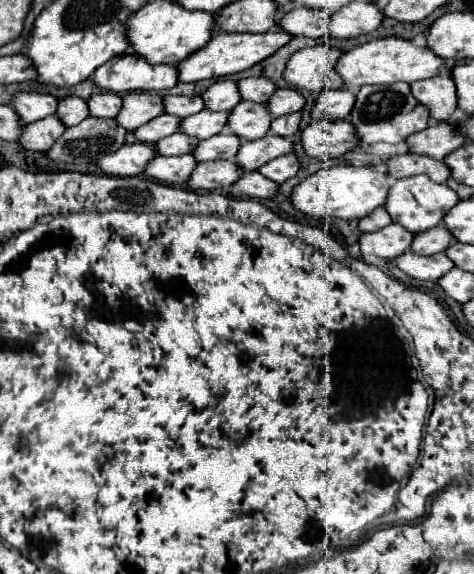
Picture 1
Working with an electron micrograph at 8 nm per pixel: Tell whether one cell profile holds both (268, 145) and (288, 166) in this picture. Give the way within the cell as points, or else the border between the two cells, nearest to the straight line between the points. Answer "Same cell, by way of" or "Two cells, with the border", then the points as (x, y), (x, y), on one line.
Two cells, with the border (258, 171), (263, 164), (279, 156), (293, 153)

